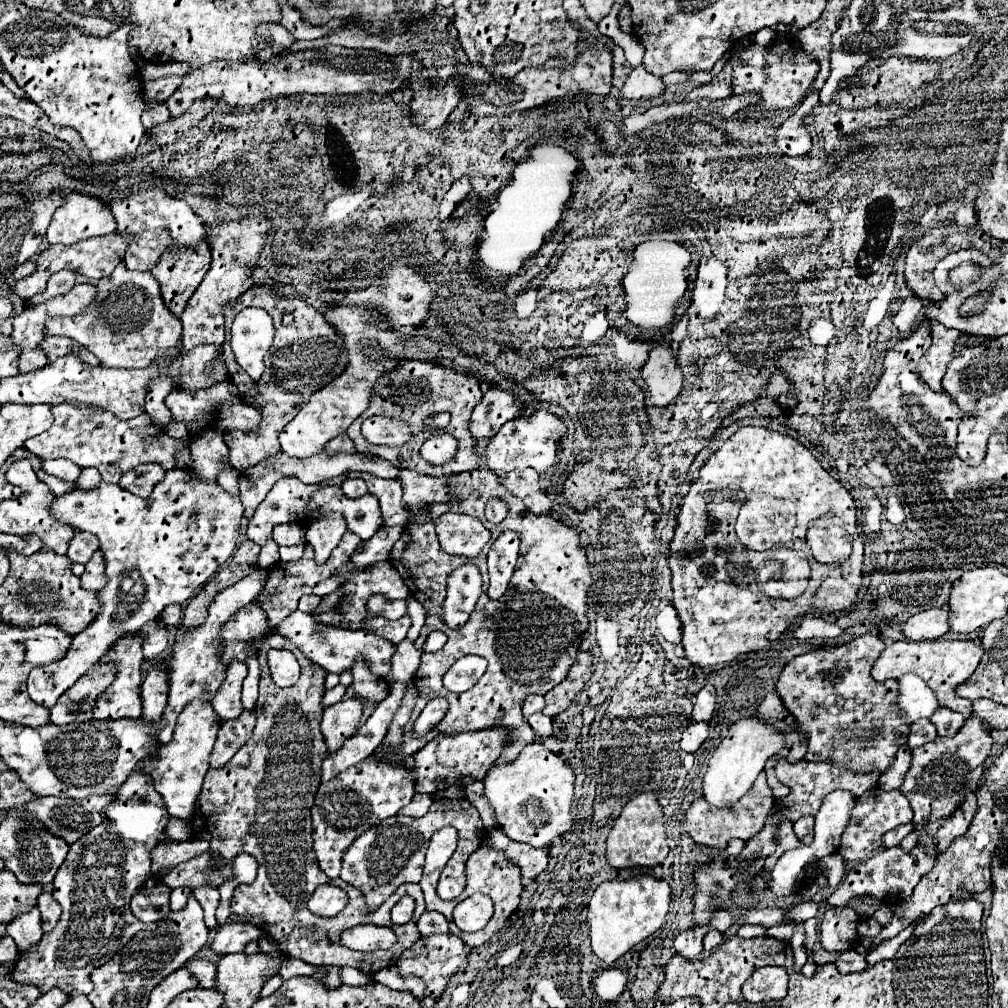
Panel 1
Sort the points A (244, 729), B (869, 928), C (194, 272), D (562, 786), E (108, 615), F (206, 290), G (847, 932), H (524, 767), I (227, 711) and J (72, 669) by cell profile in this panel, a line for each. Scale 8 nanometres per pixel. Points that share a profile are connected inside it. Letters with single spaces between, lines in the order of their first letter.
A
B
C
D H
E J
F
G
I

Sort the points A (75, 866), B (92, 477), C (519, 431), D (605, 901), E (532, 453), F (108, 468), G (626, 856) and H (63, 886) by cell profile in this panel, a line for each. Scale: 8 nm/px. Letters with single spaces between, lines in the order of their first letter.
A H
B
C E
D
F
G

